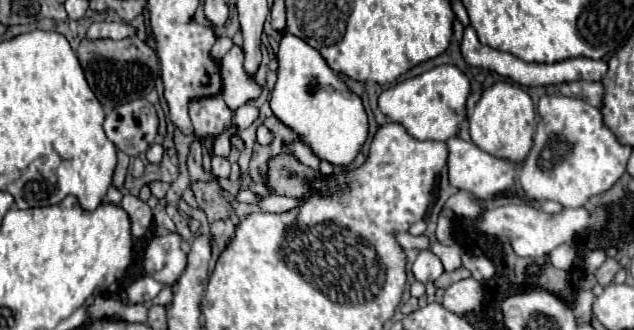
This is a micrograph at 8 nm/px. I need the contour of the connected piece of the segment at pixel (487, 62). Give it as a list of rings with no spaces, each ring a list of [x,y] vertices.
[[[472,26],[464,28],[464,36],[462,36],[462,42],[460,42],[460,52],[470,66],[492,70],[492,72],[500,74],[502,78],[512,80],[512,82],[516,82],[520,86],[526,86],[526,88],[536,88],[536,86],[554,86],[556,88],[560,84],[568,84],[568,82],[576,82],[576,80],[600,82],[608,72],[608,64],[604,60],[592,60],[592,58],[570,58],[570,60],[556,62],[556,64],[528,64],[528,62],[508,54],[508,52],[502,52],[502,50],[480,44]]]

